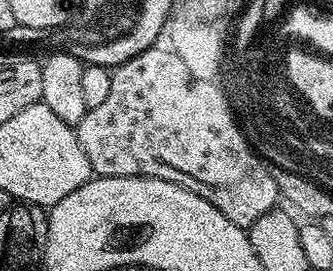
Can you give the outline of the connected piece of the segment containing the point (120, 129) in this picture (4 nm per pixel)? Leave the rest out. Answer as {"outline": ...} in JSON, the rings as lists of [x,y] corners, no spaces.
{"outline":[[[156,45],[114,68],[111,72],[113,86],[105,102],[90,108],[77,124],[81,149],[85,149],[85,157],[89,157],[89,165],[96,176],[144,175],[161,181],[173,181],[173,185],[181,185],[189,189],[189,193],[205,197],[205,201],[225,213],[233,225],[246,229],[253,169],[260,157],[245,137],[240,137],[232,127],[227,107],[212,80],[203,80],[205,87],[195,87],[199,85],[199,79],[196,83],[191,81],[193,73],[181,69],[185,64],[173,50]]]}

